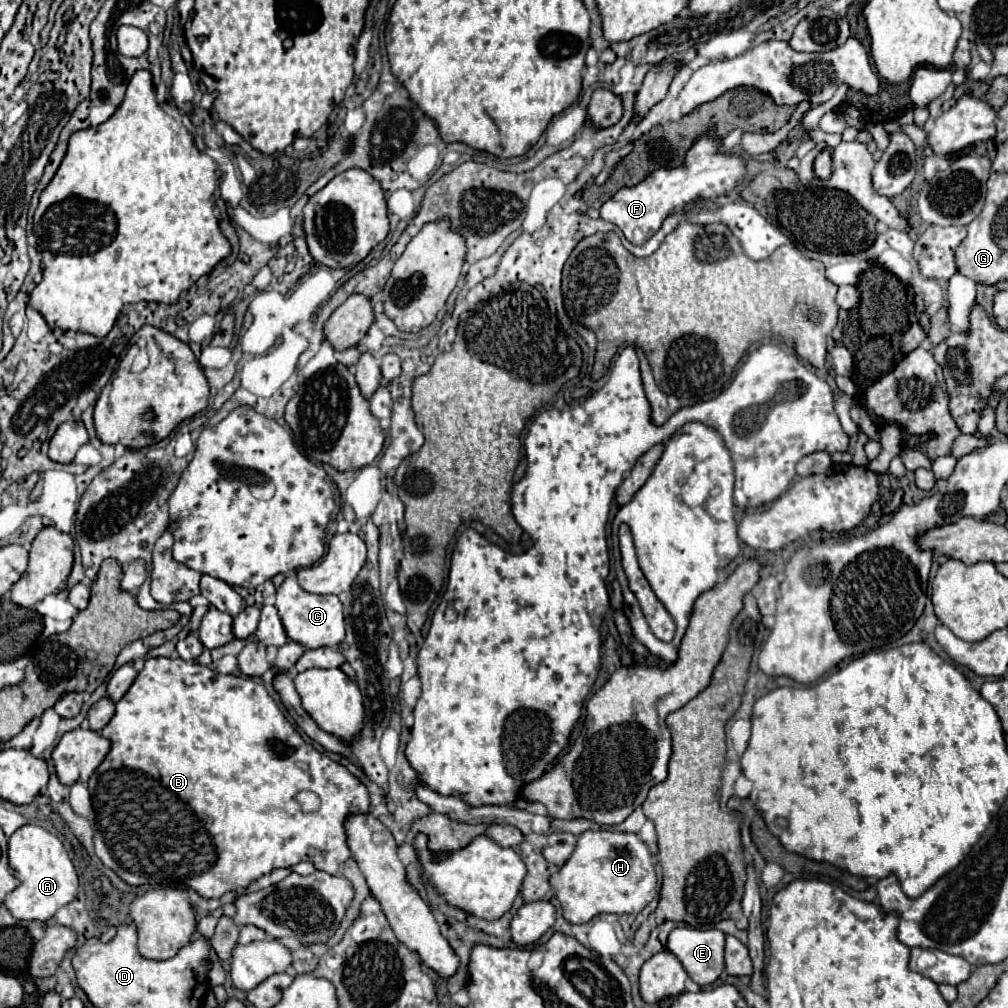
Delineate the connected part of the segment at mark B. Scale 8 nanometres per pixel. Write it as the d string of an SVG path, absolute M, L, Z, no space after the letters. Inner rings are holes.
M149 658L145 662L145 668L137 674L135 682L127 690L127 694L117 702L115 716L111 722L101 730L101 734L111 742L111 750L105 756L105 760L99 764L99 768L89 778L89 792L95 808L95 852L101 858L101 862L111 868L123 882L129 886L175 886L185 884L193 888L203 898L221 898L225 892L235 888L247 888L253 880L257 880L263 874L269 874L273 868L287 868L295 866L297 862L309 860L315 864L317 870L325 870L329 874L335 874L337 868L351 858L347 836L345 836L345 820L353 814L367 814L369 812L369 790L367 786L353 776L343 764L331 760L329 756L317 752L313 746L309 746L299 732L291 726L291 722L285 718L281 708L275 704L275 700L267 694L263 684L253 682L251 678L239 678L239 676L223 676L217 670L211 670L197 662L185 662L181 658ZM301 764L307 768L303 770ZM311 790L321 796L321 808L317 814L305 814L301 812L299 804L293 800L297 792Z

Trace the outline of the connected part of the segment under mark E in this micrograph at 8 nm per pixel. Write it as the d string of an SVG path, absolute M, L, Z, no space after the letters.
M675 928L669 934L667 950L681 960L691 980L699 986L713 984L725 968L725 934L716 928Z

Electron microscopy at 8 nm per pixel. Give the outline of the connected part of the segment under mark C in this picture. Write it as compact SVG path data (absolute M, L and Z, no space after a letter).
M285 578L285 582L277 588L275 594L275 606L279 610L279 616L283 620L287 636L301 644L303 648L321 648L321 646L339 646L341 640L345 638L345 616L343 616L343 606L337 596L327 594L327 596L317 596L305 592L295 578Z

